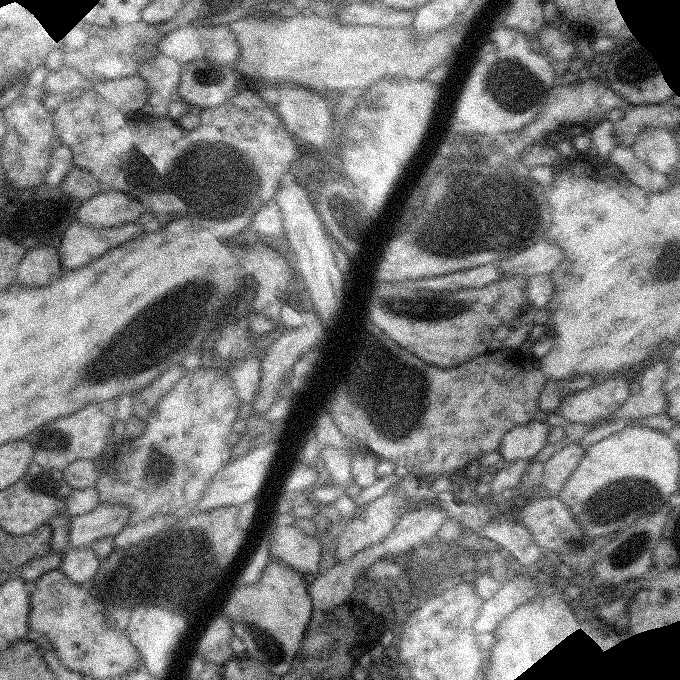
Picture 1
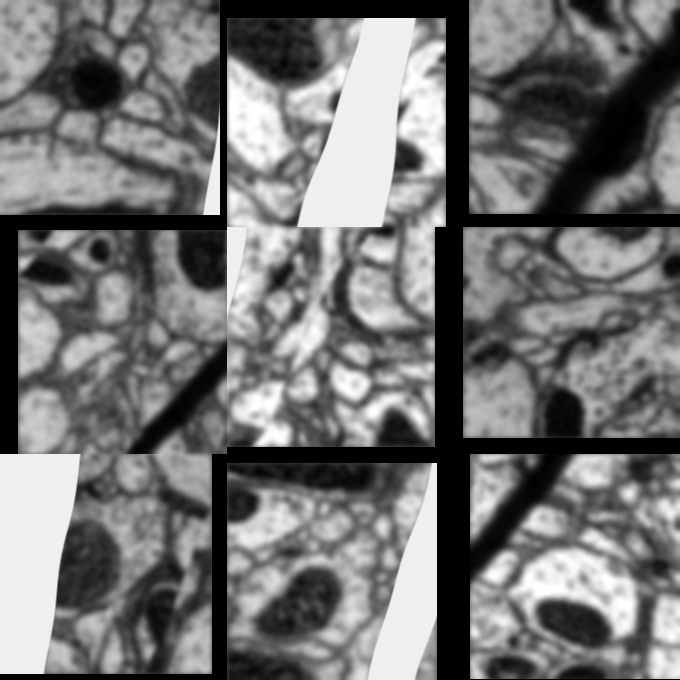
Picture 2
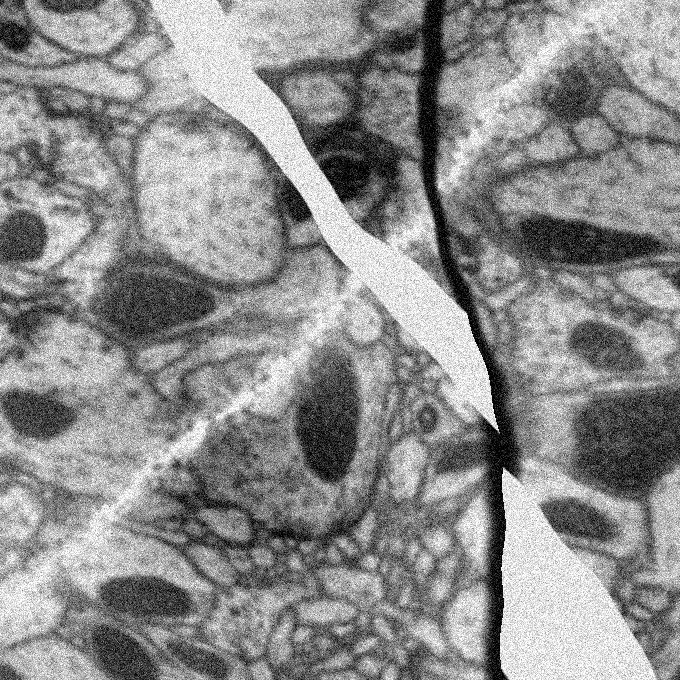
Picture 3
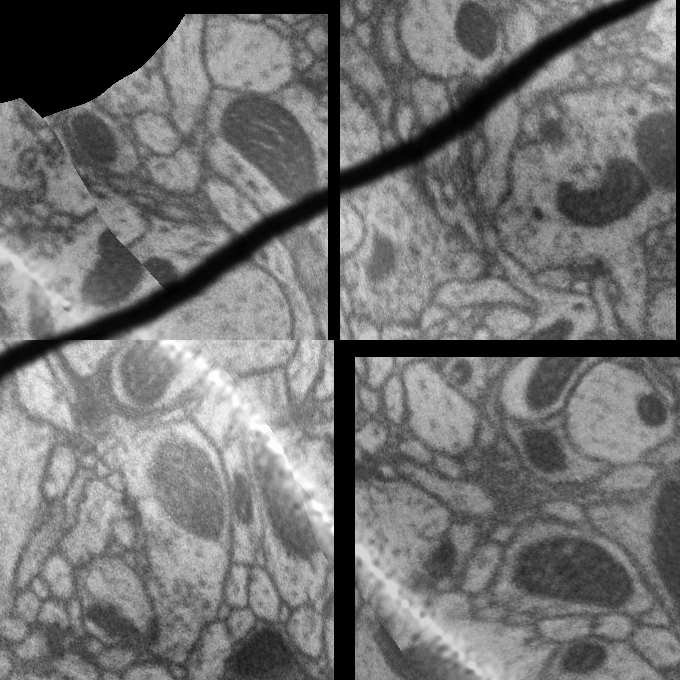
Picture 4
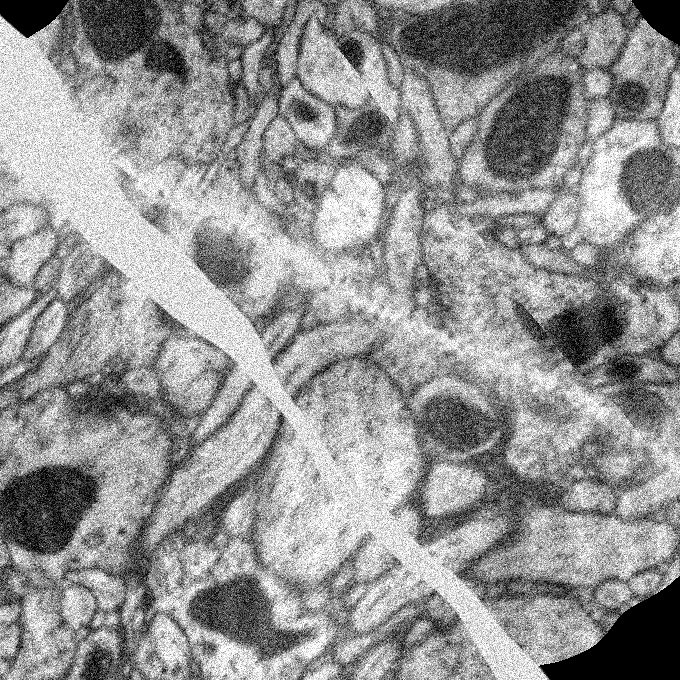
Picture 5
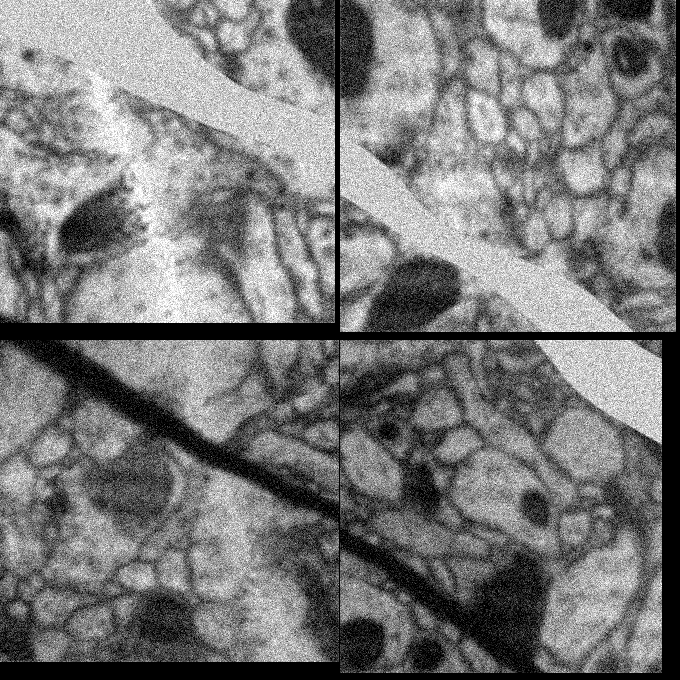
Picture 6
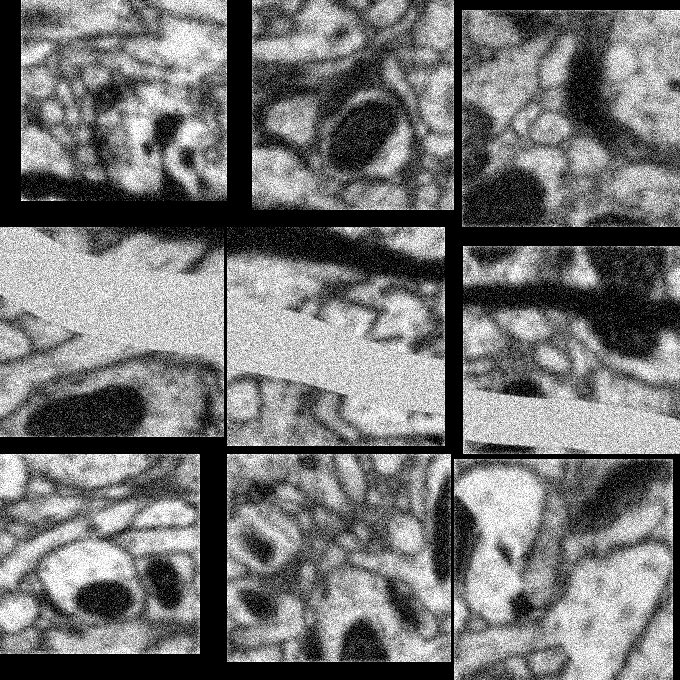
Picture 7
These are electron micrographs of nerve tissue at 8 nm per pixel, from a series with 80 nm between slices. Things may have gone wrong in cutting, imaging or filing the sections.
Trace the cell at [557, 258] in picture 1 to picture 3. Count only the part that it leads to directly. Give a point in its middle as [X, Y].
[151, 358]

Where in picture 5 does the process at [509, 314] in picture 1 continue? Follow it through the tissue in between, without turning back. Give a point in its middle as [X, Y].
[189, 366]

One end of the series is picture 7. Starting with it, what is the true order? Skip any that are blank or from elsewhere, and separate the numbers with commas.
7, 4, 5, 6, 2, 3, 1

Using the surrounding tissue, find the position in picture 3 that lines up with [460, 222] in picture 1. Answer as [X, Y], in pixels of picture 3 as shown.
[165, 293]

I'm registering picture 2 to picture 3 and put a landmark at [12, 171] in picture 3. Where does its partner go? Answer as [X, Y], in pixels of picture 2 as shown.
[666, 392]

